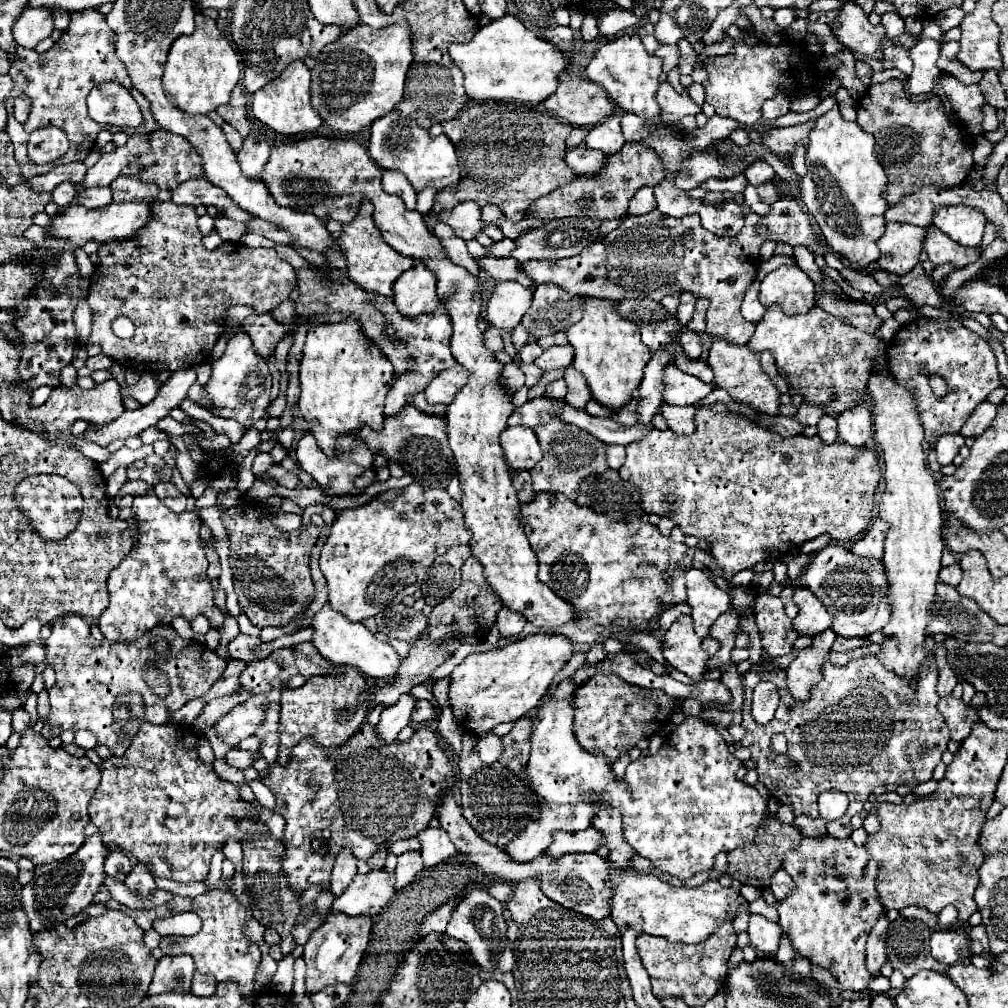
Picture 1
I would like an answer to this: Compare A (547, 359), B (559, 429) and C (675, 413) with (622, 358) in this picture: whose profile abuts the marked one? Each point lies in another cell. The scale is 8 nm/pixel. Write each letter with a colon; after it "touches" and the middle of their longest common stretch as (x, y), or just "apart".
A: touches (573, 350)
B: apart
C: apart

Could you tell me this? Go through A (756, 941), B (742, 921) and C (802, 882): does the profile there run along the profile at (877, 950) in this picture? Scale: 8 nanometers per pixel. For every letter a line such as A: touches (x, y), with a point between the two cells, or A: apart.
A: apart
B: apart
C: touches (865, 946)

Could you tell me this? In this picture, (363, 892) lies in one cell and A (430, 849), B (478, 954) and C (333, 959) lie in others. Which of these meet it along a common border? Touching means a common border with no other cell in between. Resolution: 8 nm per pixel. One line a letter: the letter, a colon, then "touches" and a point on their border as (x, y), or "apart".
A: apart
B: apart
C: touches (351, 916)

